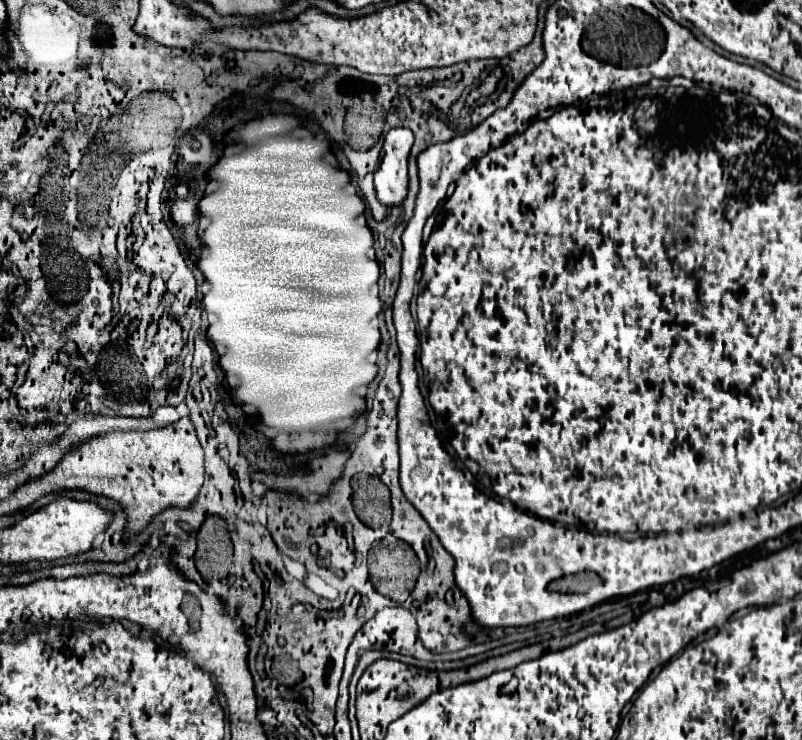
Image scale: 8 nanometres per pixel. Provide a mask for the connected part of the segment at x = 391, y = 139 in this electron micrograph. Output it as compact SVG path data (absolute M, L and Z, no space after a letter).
M393 128L383 142L383 154L375 170L375 192L383 206L401 206L407 198L407 158L413 146L409 128Z

